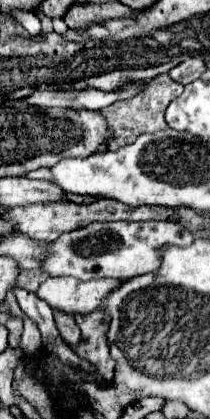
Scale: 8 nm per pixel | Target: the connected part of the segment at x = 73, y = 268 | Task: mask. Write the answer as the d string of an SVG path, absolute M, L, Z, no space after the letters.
M95 222L87 228L73 230L61 234L59 240L51 244L51 256L43 260L43 270L51 276L73 276L79 280L91 280L91 278L119 278L119 280L131 280L141 274L157 272L161 268L161 248L165 246L189 246L193 242L193 234L183 228L179 222Z

